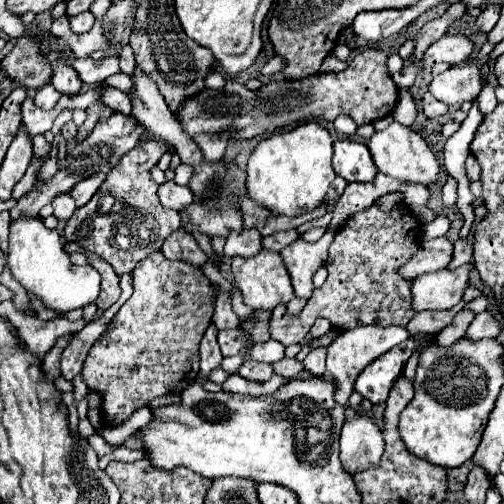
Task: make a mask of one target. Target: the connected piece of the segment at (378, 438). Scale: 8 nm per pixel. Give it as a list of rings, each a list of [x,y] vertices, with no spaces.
[[[355,416],[345,422],[341,432],[341,462],[347,472],[357,472],[379,464],[381,454],[383,436],[371,418]]]

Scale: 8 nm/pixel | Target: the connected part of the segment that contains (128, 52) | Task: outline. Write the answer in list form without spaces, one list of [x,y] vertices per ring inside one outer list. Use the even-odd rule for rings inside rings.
[[[125,46],[125,48],[123,48],[121,58],[119,58],[119,66],[121,66],[121,72],[125,72],[127,76],[133,76],[133,70],[135,70],[135,56],[133,56],[131,46]]]

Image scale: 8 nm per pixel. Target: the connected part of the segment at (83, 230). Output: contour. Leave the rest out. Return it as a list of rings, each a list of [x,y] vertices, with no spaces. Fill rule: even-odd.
[[[141,140],[131,152],[121,156],[121,160],[107,174],[101,188],[93,198],[77,208],[67,220],[63,238],[67,242],[79,244],[85,252],[95,252],[107,260],[113,270],[121,276],[131,272],[139,260],[157,252],[163,240],[181,226],[181,216],[175,210],[165,210],[157,196],[157,184],[151,178],[151,170],[157,166],[159,158],[167,152],[167,144],[161,140]],[[123,236],[125,240],[115,240]]]

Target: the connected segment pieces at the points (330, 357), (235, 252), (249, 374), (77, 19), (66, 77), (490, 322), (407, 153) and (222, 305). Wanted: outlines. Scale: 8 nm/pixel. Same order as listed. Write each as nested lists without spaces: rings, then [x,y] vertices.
[[[365,326],[365,328],[353,328],[353,330],[345,330],[341,336],[337,336],[329,346],[327,346],[327,372],[335,378],[337,382],[337,390],[335,390],[335,400],[341,406],[349,406],[349,396],[353,392],[353,382],[357,380],[357,376],[365,370],[367,364],[371,364],[375,358],[379,358],[381,354],[389,352],[391,348],[395,348],[397,344],[401,344],[403,340],[407,340],[409,334],[405,328],[401,326],[389,326],[389,328],[381,328],[381,326]]]
[[[243,228],[241,232],[229,232],[225,242],[225,256],[255,256],[261,250],[261,234],[257,228]]]
[[[245,362],[239,370],[239,374],[247,380],[253,380],[253,382],[267,382],[275,372],[273,372],[273,366],[271,364],[265,364],[265,362]]]
[[[83,12],[83,14],[77,14],[77,16],[73,16],[71,20],[69,20],[69,24],[71,24],[71,30],[75,32],[75,34],[83,34],[83,32],[87,32],[91,26],[93,26],[93,14],[91,12]]]
[[[59,54],[55,60],[55,72],[51,78],[51,86],[65,96],[75,96],[81,90],[81,80],[79,80],[77,72],[69,66],[71,66],[69,60],[63,54]]]
[[[481,312],[475,316],[471,326],[467,328],[465,336],[471,340],[481,340],[481,338],[495,338],[501,332],[501,326],[497,318],[491,312]]]
[[[391,122],[385,130],[375,132],[369,138],[367,148],[373,156],[377,170],[387,174],[387,176],[401,178],[401,180],[407,180],[407,182],[419,182],[419,184],[425,184],[425,186],[429,186],[437,180],[439,162],[437,162],[435,154],[429,150],[429,146],[425,144],[425,140],[417,132],[413,132],[411,128],[405,128],[397,122]]]
[[[217,288],[217,300],[215,300],[215,314],[213,314],[213,324],[217,328],[235,328],[239,326],[239,318],[231,308],[231,298],[227,294],[227,290]]]

